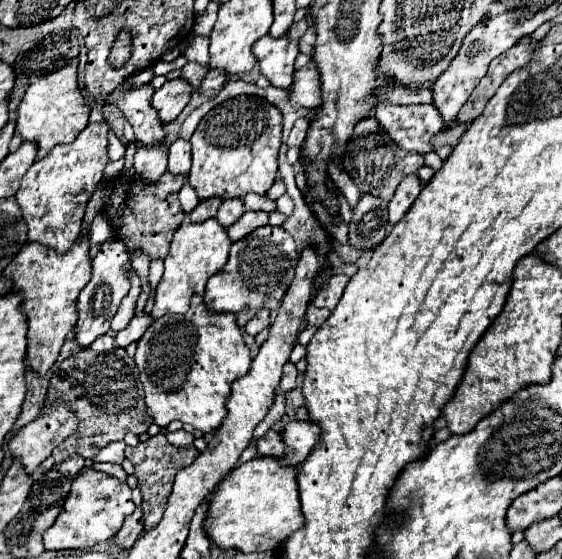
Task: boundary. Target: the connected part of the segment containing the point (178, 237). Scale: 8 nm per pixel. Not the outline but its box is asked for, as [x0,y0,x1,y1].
[150,216,232,320]

